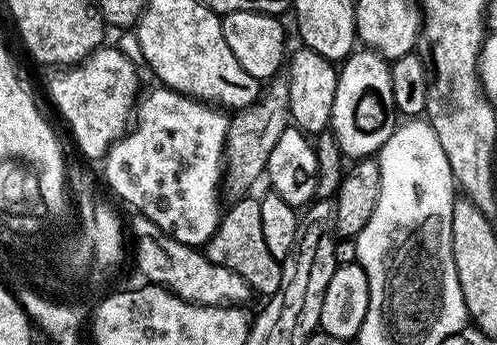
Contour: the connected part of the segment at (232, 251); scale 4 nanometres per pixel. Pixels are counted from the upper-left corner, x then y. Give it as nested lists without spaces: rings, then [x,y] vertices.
[[[243,198],[231,203],[226,208],[227,212],[225,209],[221,213],[212,238],[204,245],[204,253],[216,266],[235,271],[262,298],[269,298],[278,292],[282,281],[282,265],[268,252],[267,243],[264,242],[259,201],[250,199]]]

